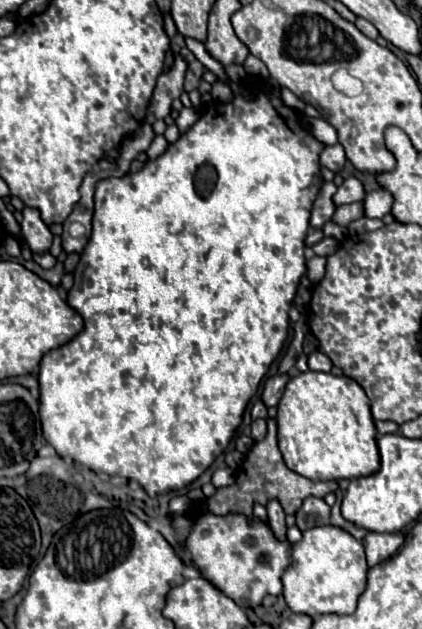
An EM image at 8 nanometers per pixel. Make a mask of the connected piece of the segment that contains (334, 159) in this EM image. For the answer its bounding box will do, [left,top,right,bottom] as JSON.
[320,144,346,172]

